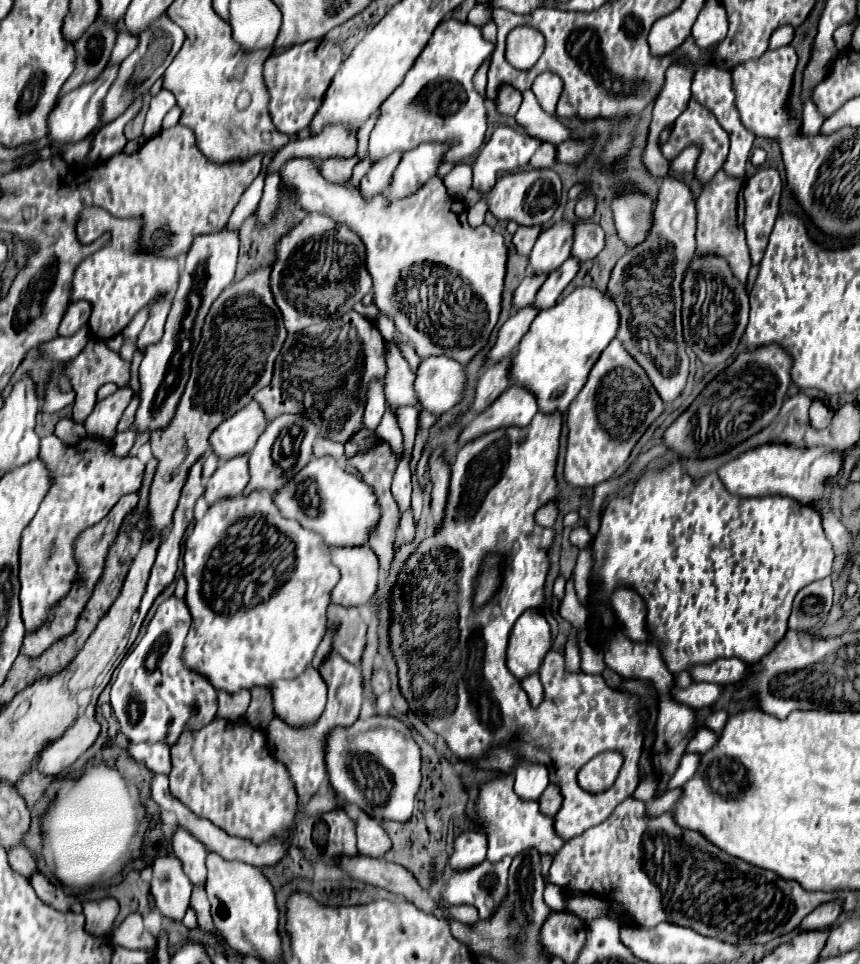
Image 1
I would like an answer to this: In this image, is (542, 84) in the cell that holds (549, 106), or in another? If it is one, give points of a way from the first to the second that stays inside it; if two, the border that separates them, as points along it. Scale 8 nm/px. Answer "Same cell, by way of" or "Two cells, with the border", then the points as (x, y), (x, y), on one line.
Same cell, by way of (545, 95)

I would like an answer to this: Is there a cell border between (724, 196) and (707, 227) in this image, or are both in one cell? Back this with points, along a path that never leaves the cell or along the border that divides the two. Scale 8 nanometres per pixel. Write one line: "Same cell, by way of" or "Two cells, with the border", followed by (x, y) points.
Same cell, by way of (721, 213)

